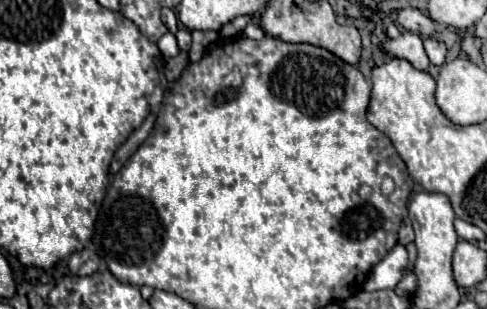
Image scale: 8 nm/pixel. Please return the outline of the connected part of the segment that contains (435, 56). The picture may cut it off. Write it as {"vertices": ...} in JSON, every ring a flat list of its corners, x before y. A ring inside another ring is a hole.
{"vertices":[[424,39,424,51,432,65,442,65,446,57,446,45,438,39]]}

